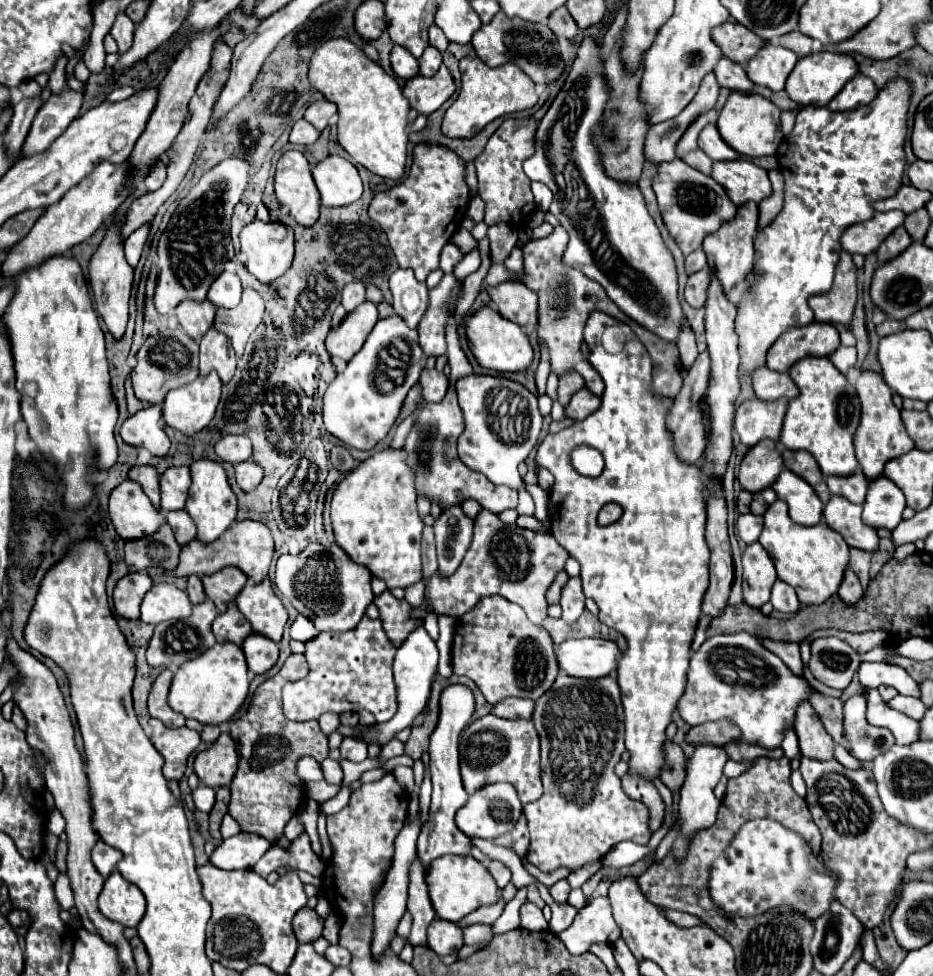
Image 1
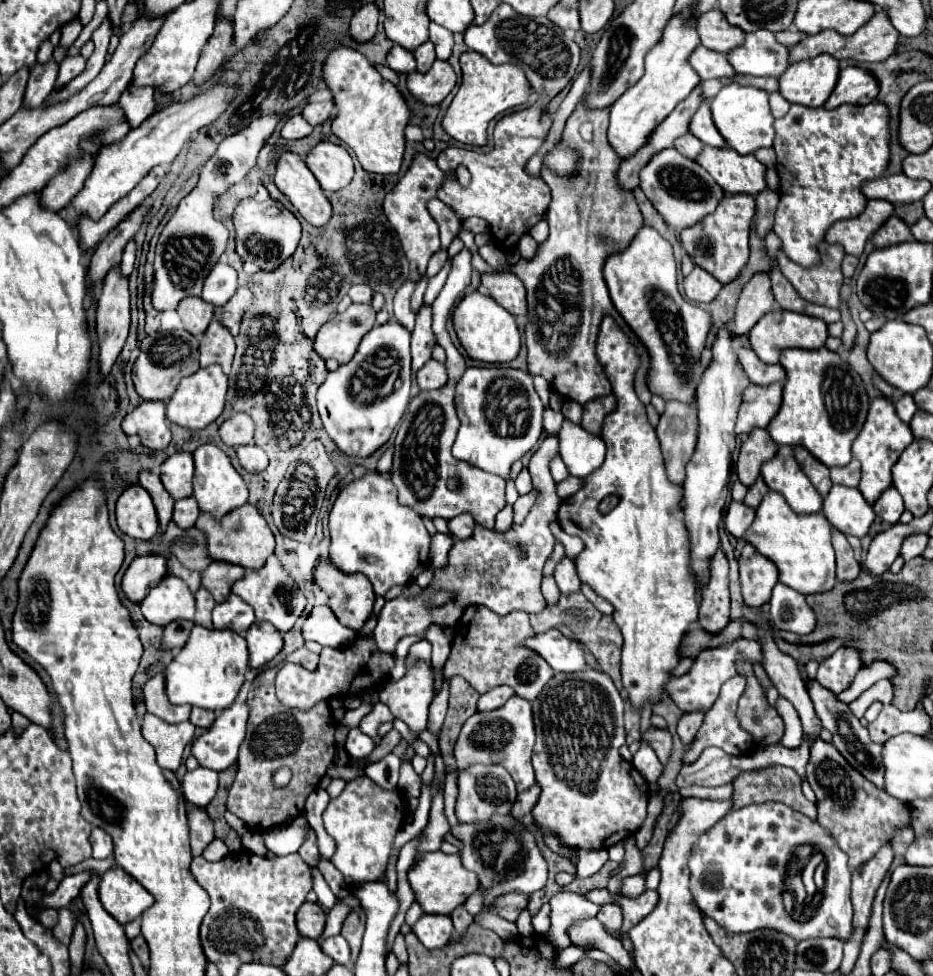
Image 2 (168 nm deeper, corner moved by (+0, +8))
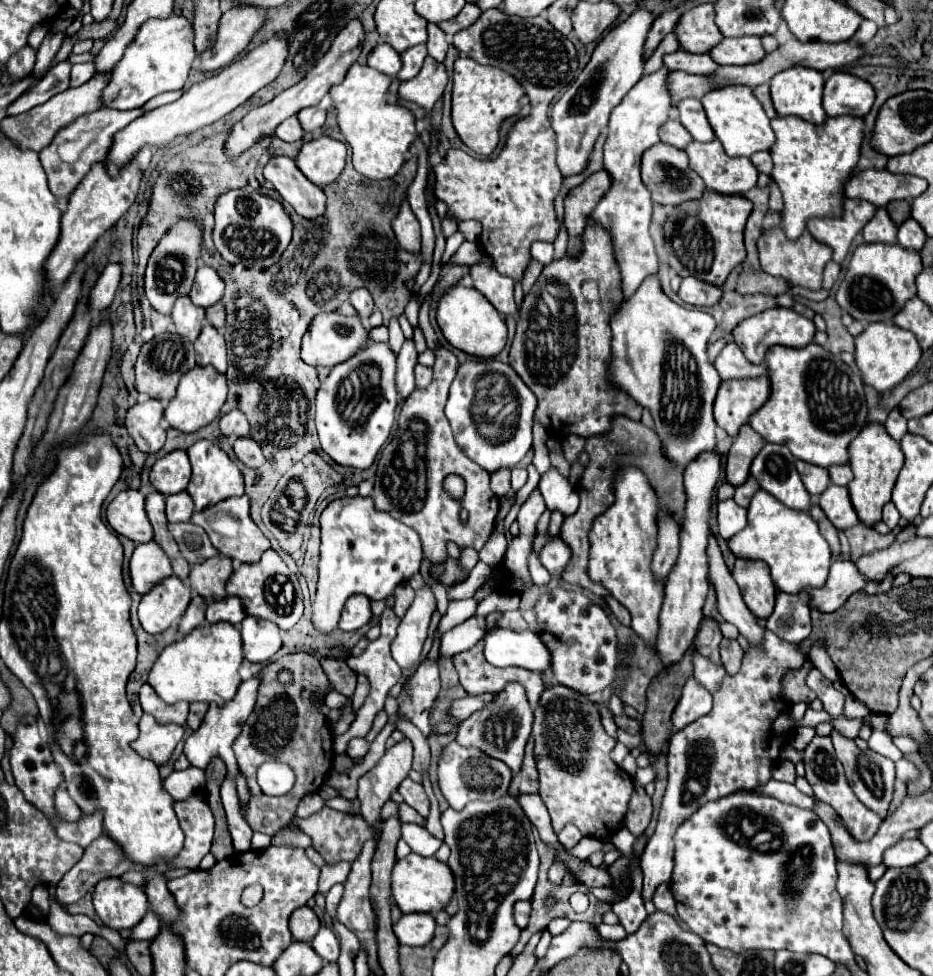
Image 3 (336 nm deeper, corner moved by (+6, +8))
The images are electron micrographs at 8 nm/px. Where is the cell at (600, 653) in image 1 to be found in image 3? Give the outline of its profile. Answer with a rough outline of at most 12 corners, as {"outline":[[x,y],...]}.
{"outline":[[495,627],[485,659],[495,667],[551,669],[535,631]]}

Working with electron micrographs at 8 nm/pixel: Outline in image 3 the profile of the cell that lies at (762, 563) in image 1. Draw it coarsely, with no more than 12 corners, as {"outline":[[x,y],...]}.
{"outline":[[737,557],[733,579],[745,605],[767,619],[775,605],[769,565]]}

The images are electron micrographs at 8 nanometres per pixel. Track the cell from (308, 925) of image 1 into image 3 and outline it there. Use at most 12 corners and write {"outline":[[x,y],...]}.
{"outline":[[307,905],[289,917],[295,941],[311,943],[319,931],[319,917]]}

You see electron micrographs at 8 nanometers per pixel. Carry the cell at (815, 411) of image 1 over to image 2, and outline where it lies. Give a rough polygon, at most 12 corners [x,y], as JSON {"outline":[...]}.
{"outline":[[783,349],[777,445],[847,465],[869,411],[839,353]]}

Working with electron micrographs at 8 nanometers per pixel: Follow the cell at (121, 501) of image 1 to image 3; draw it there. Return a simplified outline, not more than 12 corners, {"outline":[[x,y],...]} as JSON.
{"outline":[[139,489],[107,507],[109,525],[135,543],[153,539]]}

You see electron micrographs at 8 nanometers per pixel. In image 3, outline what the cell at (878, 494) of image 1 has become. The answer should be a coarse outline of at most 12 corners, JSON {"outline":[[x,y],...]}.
{"outline":[[891,501],[883,507],[889,529],[899,525],[899,511]]}

